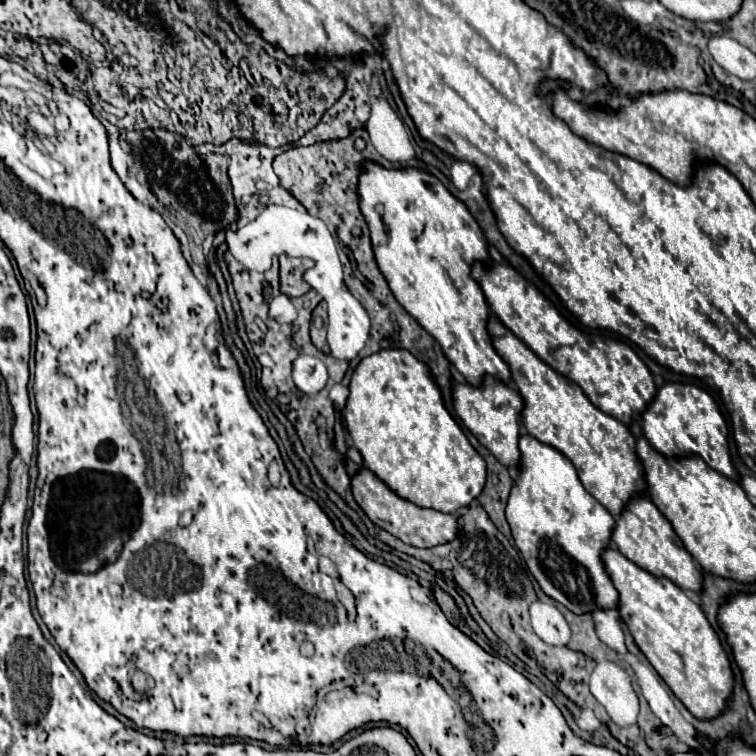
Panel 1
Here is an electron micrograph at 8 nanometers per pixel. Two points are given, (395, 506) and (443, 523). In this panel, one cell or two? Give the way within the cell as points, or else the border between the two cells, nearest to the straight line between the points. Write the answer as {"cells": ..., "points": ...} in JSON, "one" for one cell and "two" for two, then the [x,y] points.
{"cells":"one","points":[[417,521]]}

